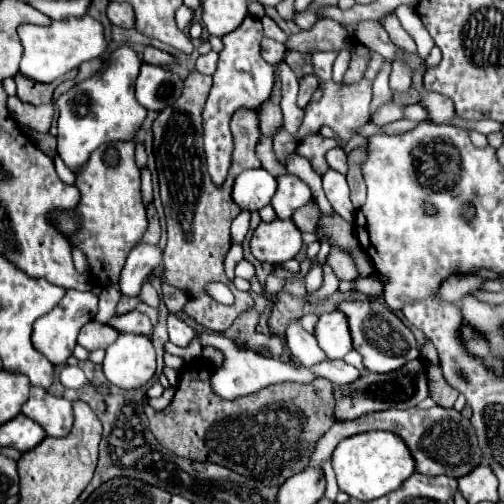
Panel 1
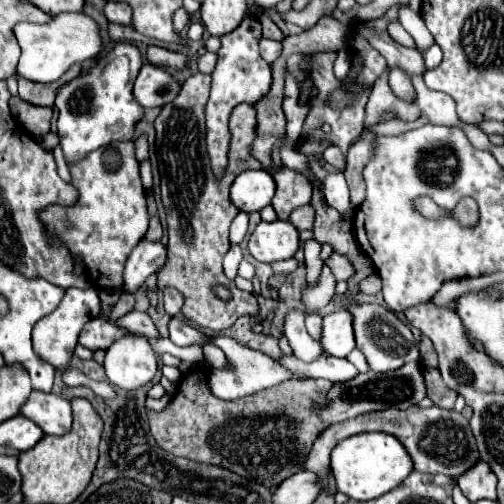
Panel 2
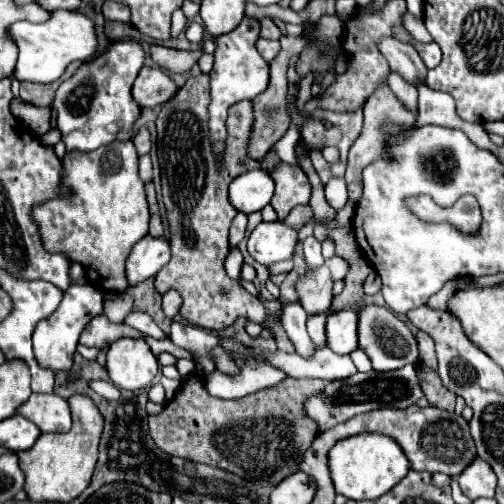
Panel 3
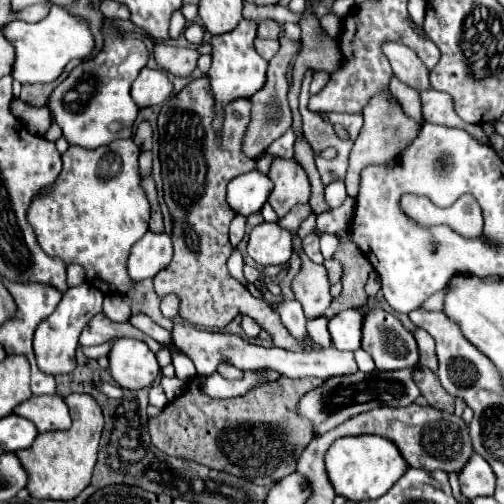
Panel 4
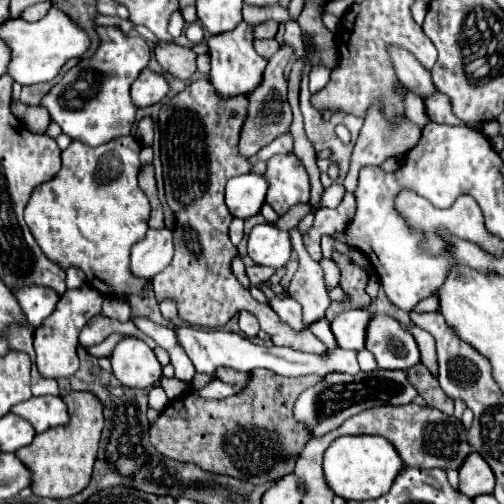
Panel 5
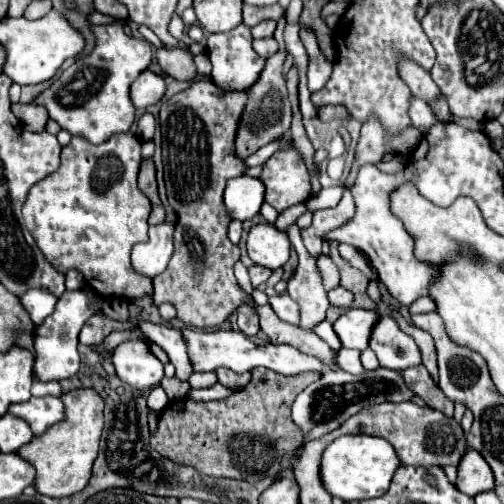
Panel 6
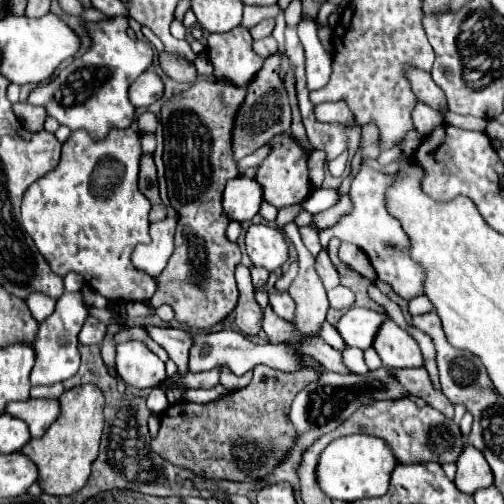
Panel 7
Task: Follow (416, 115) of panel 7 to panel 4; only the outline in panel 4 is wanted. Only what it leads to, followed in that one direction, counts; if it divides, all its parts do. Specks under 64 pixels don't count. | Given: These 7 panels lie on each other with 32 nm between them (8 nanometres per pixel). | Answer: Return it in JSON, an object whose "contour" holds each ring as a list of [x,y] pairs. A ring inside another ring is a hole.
{"contour":[[[392,78],[392,94],[400,100],[402,110],[406,112],[406,116],[410,116],[414,122],[422,124],[422,104],[420,104],[420,94],[412,88],[406,88],[406,84],[402,84],[400,80]]]}

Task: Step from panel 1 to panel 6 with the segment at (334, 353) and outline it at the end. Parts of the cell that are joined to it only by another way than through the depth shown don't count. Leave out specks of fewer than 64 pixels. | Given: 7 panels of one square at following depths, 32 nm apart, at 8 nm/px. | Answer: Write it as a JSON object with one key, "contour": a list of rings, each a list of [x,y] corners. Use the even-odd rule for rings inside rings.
{"contour":[[[350,308],[334,322],[334,330],[340,336],[344,348],[366,350],[370,344],[372,330],[378,324],[378,320],[380,316],[374,310]]]}

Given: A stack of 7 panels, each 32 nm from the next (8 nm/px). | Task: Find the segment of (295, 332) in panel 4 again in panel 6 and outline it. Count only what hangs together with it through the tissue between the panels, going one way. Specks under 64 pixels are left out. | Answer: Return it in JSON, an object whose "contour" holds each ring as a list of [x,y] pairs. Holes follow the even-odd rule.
{"contour":[[[286,292],[270,296],[270,306],[278,314],[278,318],[298,326],[298,304]]]}

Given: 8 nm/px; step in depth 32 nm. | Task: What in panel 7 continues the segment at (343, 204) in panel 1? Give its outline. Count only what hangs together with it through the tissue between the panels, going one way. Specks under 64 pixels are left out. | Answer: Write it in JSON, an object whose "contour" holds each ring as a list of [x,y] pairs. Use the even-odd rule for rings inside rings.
{"contour":[[[318,188],[318,190],[312,190],[310,196],[302,202],[302,208],[310,214],[318,214],[318,212],[328,210],[334,204],[336,204],[336,190]]]}

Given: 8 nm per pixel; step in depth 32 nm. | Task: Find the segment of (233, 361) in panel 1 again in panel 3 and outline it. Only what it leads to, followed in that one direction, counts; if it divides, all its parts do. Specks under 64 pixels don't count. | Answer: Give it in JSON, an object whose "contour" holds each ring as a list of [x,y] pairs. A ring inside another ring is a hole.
{"contour":[[[260,364],[260,368],[240,368],[240,374],[230,378],[222,372],[212,372],[204,378],[204,388],[214,398],[242,398],[248,396],[260,388],[278,384],[284,380],[284,372],[278,368],[272,368],[268,364]]]}

